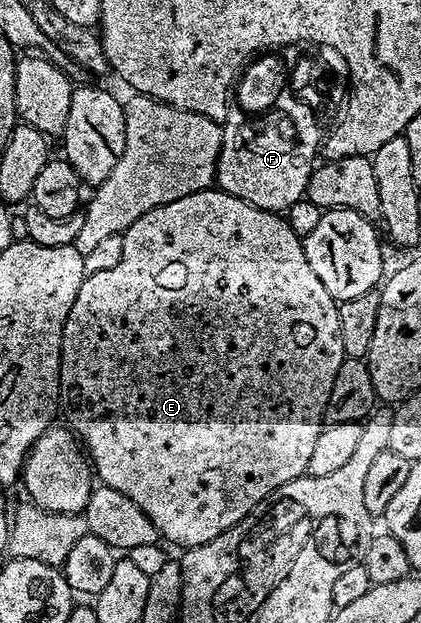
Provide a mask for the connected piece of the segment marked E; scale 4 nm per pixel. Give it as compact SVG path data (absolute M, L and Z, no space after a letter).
M214 186L204 189L202 192L188 194L184 198L177 198L166 205L156 206L155 209L148 211L142 217L136 218L136 222L132 222L130 228L121 234L120 241L122 241L122 249L118 252L118 261L111 268L102 268L99 272L91 271L83 279L80 290L76 294L76 302L72 302L72 310L64 322L62 357L58 363L60 412L61 415L66 415L67 421L65 420L65 423L80 441L81 447L88 453L88 459L97 479L99 476L102 479L99 481L105 487L120 490L120 494L132 498L132 502L136 502L136 506L140 506L140 510L144 510L144 514L154 523L159 537L163 541L171 540L172 543L179 544L179 549L182 550L195 548L220 534L224 534L224 530L236 526L236 522L243 520L261 500L268 498L268 494L272 494L280 486L292 482L298 476L306 475L308 458L312 455L312 446L316 443L320 430L324 427L324 413L328 402L328 394L332 390L336 370L340 370L344 359L342 343L338 337L338 304L328 294L328 290L324 290L324 286L320 286L320 278L316 278L316 274L312 274L302 249L302 240L293 233L287 221L279 213L260 210L256 206L238 200L232 194L221 191Z

